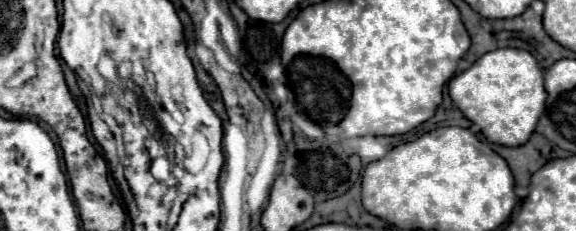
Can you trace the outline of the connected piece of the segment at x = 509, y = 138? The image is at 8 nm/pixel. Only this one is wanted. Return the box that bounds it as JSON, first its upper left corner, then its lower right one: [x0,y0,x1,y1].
[449,47,545,147]

